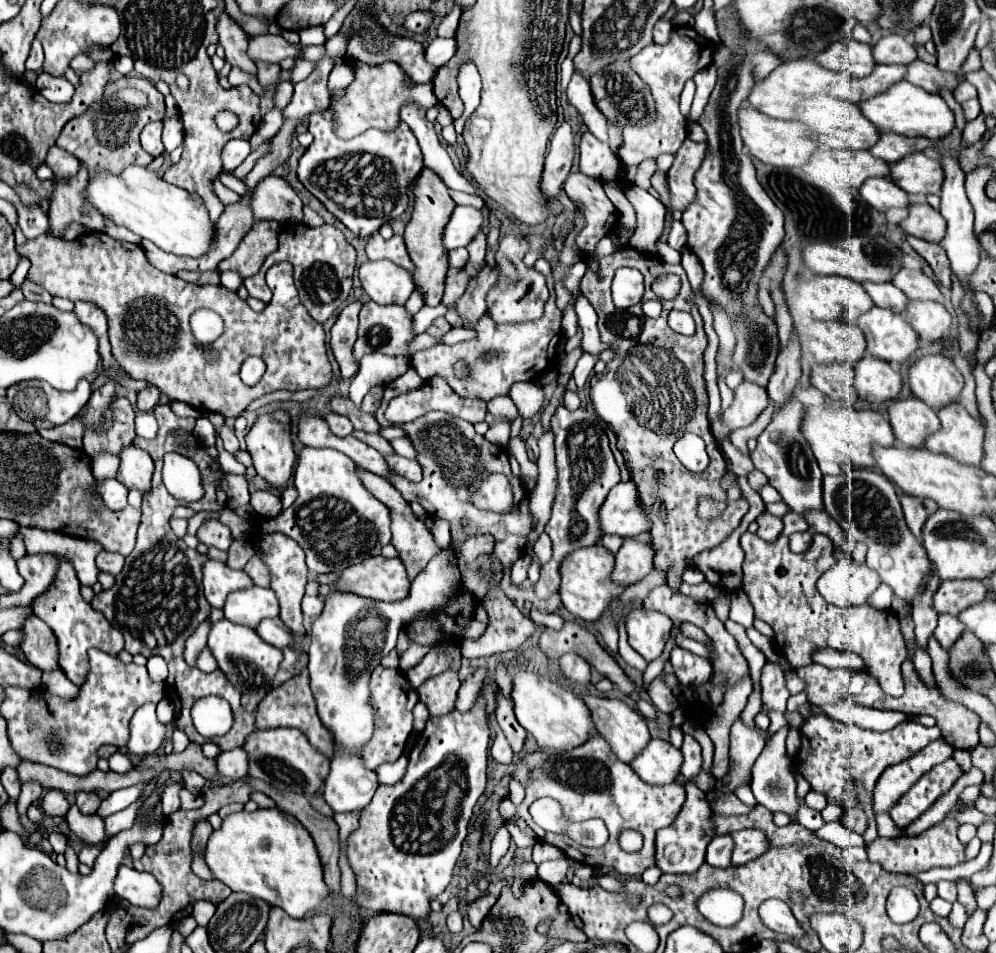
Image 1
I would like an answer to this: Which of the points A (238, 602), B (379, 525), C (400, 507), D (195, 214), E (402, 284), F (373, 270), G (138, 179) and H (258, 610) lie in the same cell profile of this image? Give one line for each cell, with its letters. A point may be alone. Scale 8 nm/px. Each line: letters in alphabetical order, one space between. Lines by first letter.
A H
B
C
D G
E F

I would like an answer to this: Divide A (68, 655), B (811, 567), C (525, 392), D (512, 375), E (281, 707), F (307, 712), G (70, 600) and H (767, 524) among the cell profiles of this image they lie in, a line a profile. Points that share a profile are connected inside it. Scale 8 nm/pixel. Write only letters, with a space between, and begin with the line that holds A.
A G
B
C
D
E F
H

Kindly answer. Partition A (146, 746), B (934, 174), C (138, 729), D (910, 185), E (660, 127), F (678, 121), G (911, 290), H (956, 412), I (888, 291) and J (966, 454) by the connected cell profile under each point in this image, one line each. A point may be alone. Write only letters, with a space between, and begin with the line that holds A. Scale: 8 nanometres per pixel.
A C
B D
E F
G
H J
I

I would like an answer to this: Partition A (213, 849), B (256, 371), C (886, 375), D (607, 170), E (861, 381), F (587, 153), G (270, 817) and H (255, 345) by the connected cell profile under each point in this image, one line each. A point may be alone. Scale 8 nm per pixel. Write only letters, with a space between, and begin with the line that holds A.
A G
B
C E
D F
H

